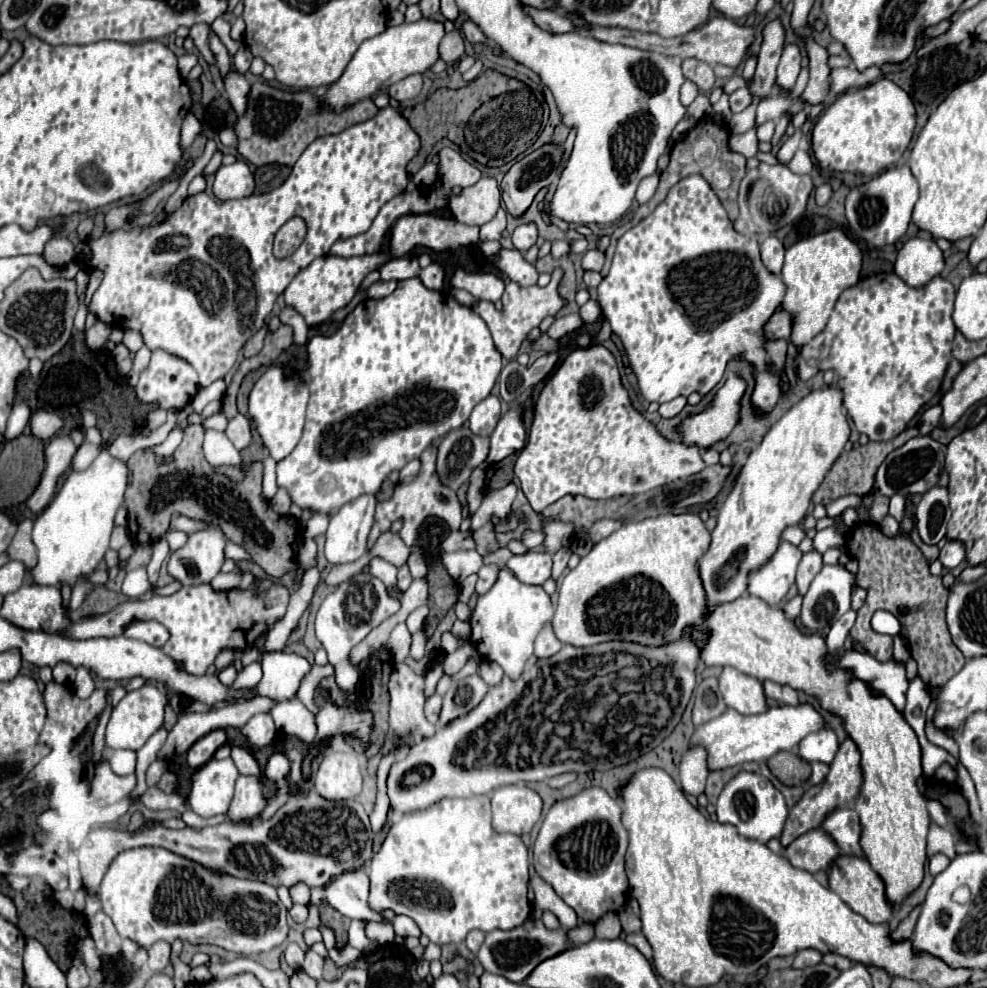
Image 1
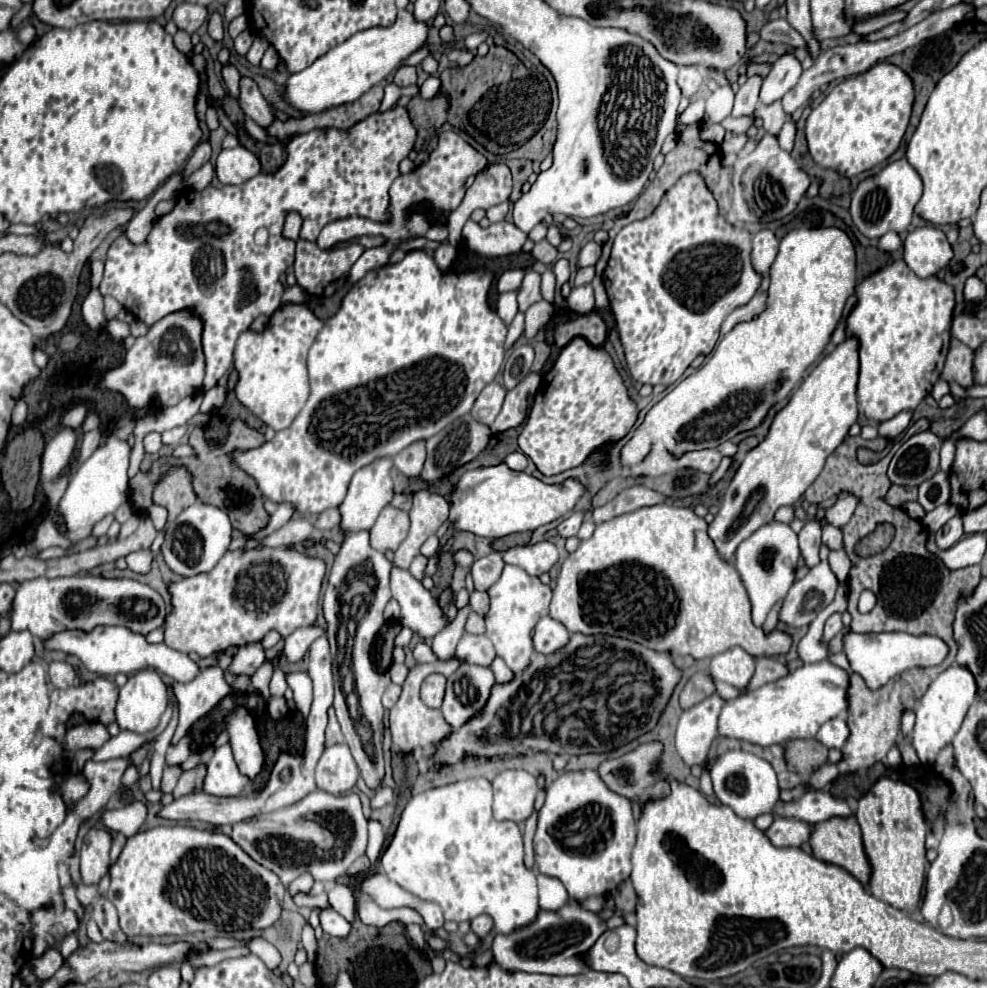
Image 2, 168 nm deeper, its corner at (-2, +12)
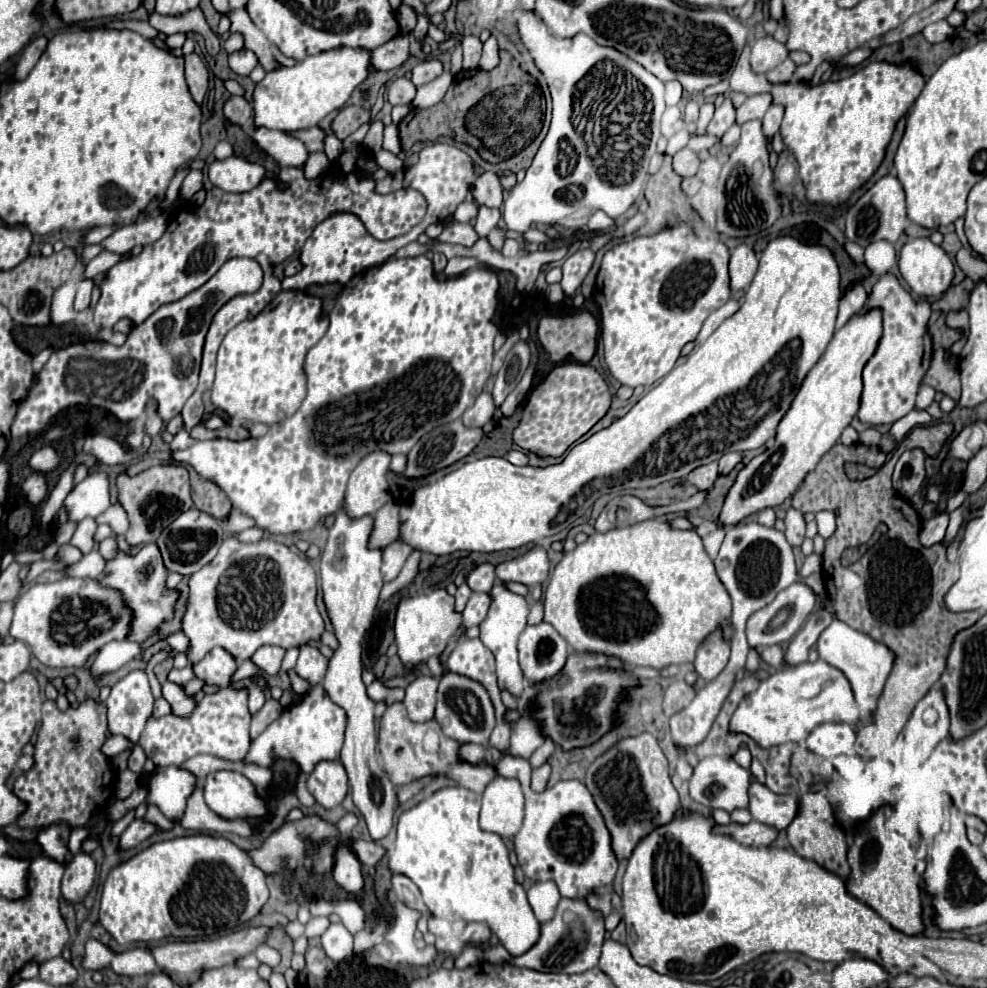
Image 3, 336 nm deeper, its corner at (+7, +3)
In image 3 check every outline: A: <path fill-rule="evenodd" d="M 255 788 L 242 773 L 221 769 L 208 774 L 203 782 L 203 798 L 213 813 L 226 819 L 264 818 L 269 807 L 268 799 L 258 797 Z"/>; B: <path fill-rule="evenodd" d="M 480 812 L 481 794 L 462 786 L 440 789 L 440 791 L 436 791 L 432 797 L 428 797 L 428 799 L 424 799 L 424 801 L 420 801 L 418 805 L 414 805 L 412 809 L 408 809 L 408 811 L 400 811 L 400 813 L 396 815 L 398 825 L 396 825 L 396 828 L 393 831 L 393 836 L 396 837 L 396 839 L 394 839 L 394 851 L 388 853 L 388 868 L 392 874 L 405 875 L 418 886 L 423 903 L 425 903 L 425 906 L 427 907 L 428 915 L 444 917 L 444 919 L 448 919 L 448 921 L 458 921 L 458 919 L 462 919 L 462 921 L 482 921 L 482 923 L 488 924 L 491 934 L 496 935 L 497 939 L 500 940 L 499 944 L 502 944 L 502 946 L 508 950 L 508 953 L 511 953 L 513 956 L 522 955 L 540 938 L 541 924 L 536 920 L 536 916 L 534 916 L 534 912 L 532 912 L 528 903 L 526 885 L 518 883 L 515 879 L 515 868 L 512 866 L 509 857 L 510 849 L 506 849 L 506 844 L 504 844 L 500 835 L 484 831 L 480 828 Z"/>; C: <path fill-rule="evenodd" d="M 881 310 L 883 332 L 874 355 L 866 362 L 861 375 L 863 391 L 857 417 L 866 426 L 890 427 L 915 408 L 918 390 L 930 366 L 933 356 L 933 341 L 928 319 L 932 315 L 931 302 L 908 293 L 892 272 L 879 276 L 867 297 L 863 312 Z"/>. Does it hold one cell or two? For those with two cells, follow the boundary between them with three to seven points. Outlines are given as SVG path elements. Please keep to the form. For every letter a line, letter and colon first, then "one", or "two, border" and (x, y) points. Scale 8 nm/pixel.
A: one
B: one
C: one

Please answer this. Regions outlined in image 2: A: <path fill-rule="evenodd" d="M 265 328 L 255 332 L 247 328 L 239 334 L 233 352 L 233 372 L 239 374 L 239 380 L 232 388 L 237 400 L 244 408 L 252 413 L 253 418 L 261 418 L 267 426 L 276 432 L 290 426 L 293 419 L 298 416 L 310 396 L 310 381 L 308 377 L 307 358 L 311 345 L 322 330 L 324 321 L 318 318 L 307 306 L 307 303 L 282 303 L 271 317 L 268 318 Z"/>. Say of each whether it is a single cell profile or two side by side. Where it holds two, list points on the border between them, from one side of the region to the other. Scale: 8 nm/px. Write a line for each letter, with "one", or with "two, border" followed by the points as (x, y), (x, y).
A: one

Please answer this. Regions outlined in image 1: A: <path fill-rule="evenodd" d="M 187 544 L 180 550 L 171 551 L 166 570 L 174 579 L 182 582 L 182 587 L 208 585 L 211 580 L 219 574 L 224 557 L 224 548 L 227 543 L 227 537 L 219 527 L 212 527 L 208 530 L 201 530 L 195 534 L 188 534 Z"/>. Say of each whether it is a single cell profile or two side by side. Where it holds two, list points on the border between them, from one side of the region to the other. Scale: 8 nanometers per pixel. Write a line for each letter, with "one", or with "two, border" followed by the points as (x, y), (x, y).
A: one

